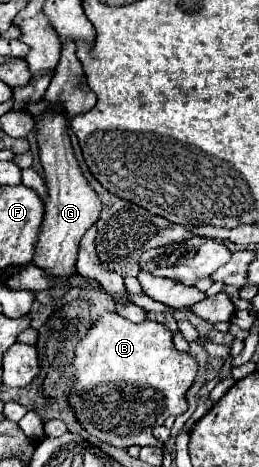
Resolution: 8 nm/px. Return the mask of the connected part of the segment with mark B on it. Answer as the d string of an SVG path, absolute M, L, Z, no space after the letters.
M103 312L91 324L89 332L75 346L73 366L75 374L67 390L67 406L75 412L75 418L83 430L115 448L159 446L159 442L153 438L153 428L163 426L165 418L179 416L187 410L185 394L197 376L197 362L189 354L175 350L169 328L153 320L135 324L117 312Z

